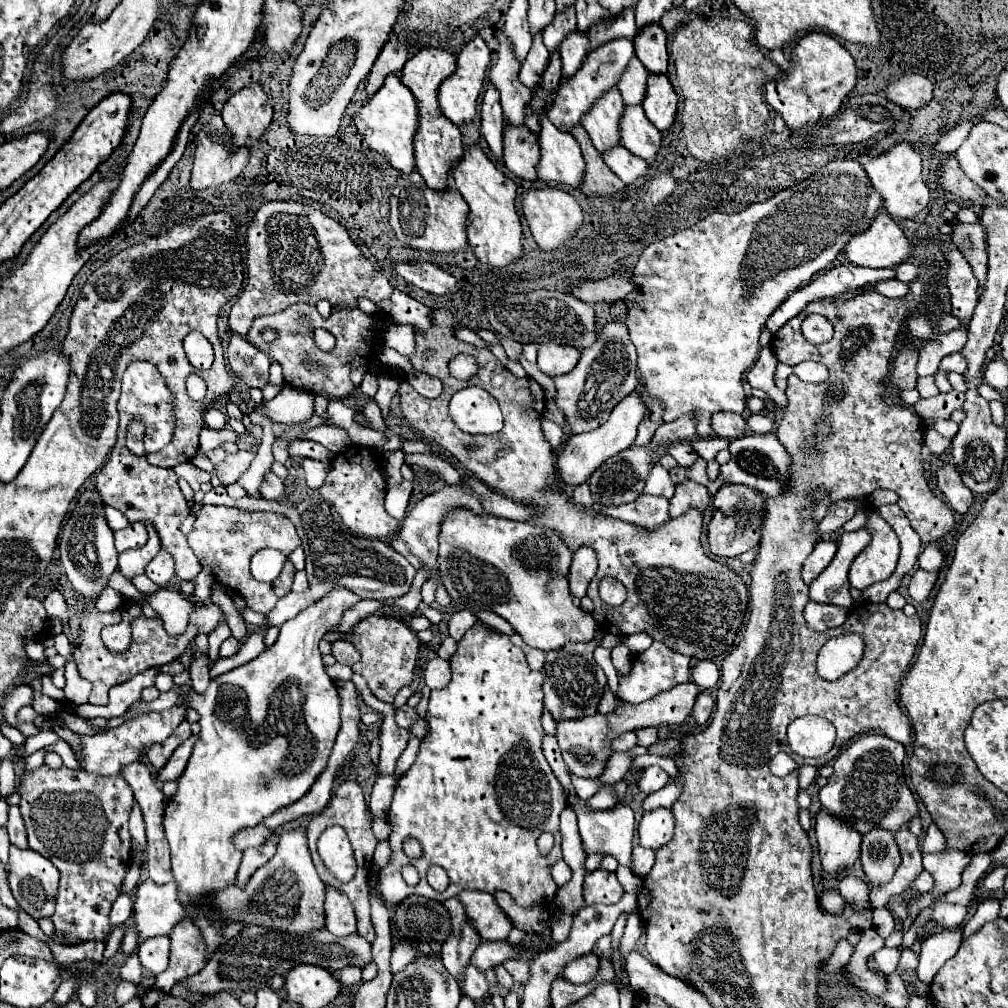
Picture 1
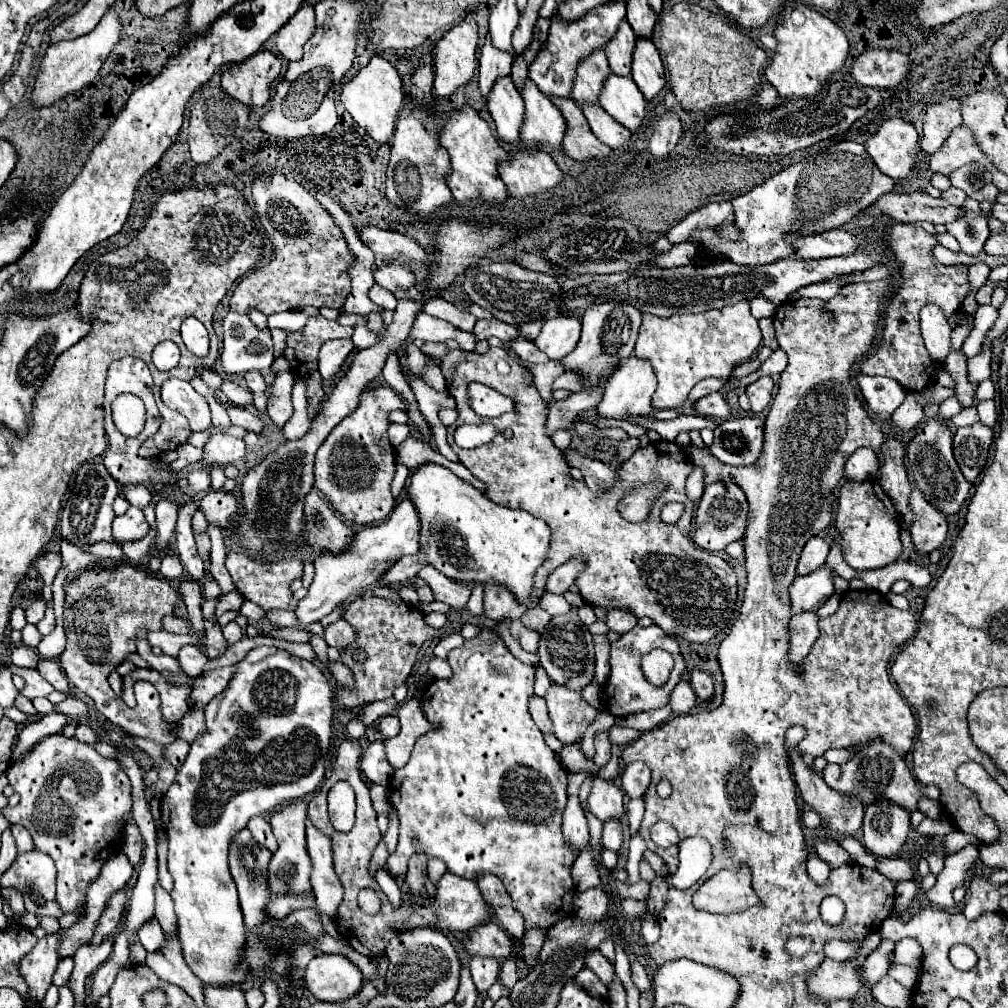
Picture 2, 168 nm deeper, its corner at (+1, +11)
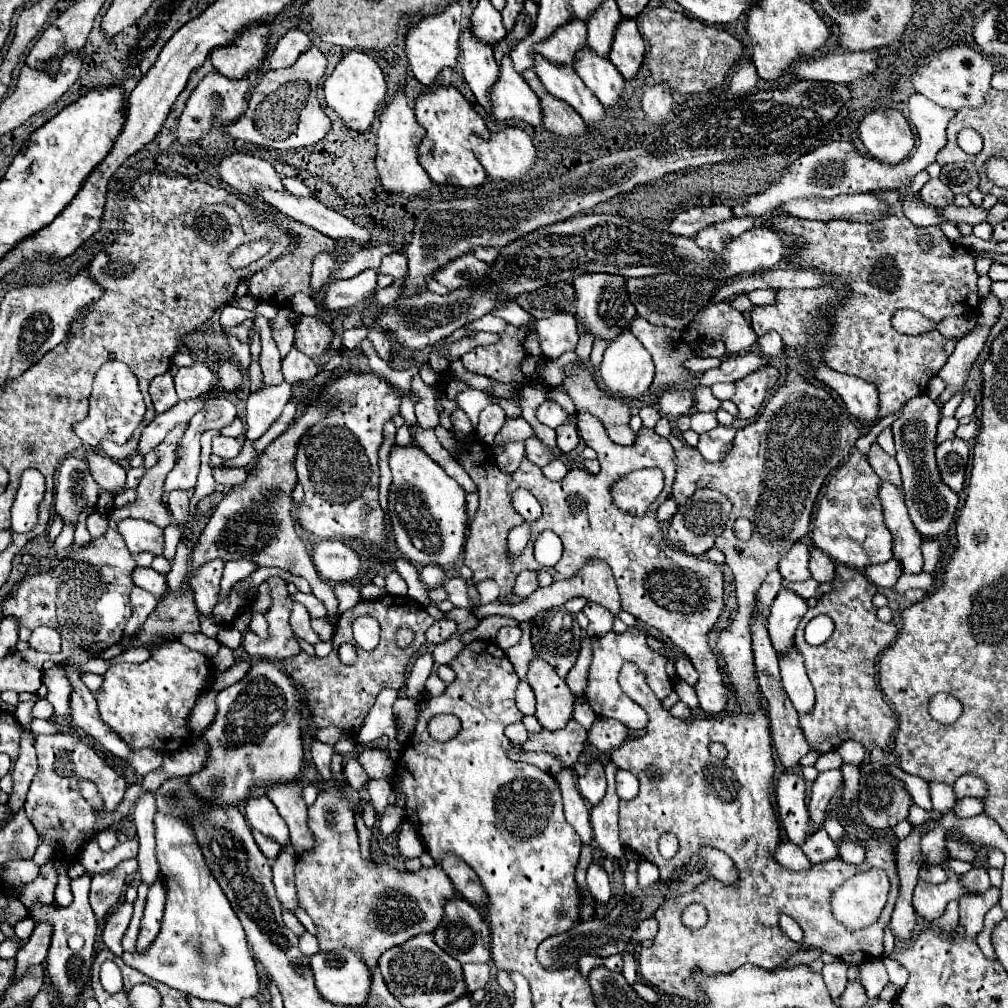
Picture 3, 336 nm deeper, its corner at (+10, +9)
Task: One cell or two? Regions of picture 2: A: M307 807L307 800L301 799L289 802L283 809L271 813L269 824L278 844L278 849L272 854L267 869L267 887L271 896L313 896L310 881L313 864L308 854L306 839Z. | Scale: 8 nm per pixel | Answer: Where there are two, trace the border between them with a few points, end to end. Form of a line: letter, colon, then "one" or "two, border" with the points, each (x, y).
A: one

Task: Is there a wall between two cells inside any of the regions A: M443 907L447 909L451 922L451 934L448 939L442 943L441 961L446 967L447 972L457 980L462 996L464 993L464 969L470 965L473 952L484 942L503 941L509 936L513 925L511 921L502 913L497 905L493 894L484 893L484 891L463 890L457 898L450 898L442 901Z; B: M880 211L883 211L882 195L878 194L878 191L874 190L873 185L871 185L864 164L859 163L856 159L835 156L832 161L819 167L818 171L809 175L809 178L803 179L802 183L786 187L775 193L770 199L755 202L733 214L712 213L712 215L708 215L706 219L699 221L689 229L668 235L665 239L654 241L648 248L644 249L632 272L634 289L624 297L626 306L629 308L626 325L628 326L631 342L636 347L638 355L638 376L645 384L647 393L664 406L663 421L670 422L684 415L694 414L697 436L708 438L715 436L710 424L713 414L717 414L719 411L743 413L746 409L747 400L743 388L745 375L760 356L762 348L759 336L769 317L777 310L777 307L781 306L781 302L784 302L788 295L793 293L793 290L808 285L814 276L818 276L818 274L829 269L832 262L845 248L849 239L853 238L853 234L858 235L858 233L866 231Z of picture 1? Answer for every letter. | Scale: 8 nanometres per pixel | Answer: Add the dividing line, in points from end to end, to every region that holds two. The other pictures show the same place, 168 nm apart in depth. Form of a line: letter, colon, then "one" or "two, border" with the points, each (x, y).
A: two, border (456, 899), (463, 905), (468, 921), (482, 940)
B: one

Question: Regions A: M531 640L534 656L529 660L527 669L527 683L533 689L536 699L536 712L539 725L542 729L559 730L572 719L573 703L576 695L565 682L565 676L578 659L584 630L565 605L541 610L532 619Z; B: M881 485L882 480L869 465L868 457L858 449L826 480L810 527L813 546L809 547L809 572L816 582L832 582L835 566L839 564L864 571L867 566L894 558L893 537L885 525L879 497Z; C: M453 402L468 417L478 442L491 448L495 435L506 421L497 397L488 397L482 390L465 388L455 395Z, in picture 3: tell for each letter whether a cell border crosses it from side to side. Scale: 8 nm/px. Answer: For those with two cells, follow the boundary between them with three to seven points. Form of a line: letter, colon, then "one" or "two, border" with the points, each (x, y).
A: two, border (534, 653), (540, 655), (564, 678)
B: two, border (813, 545), (818, 547), (835, 565)
C: two, border (497, 403), (490, 402), (479, 413), (475, 429)

